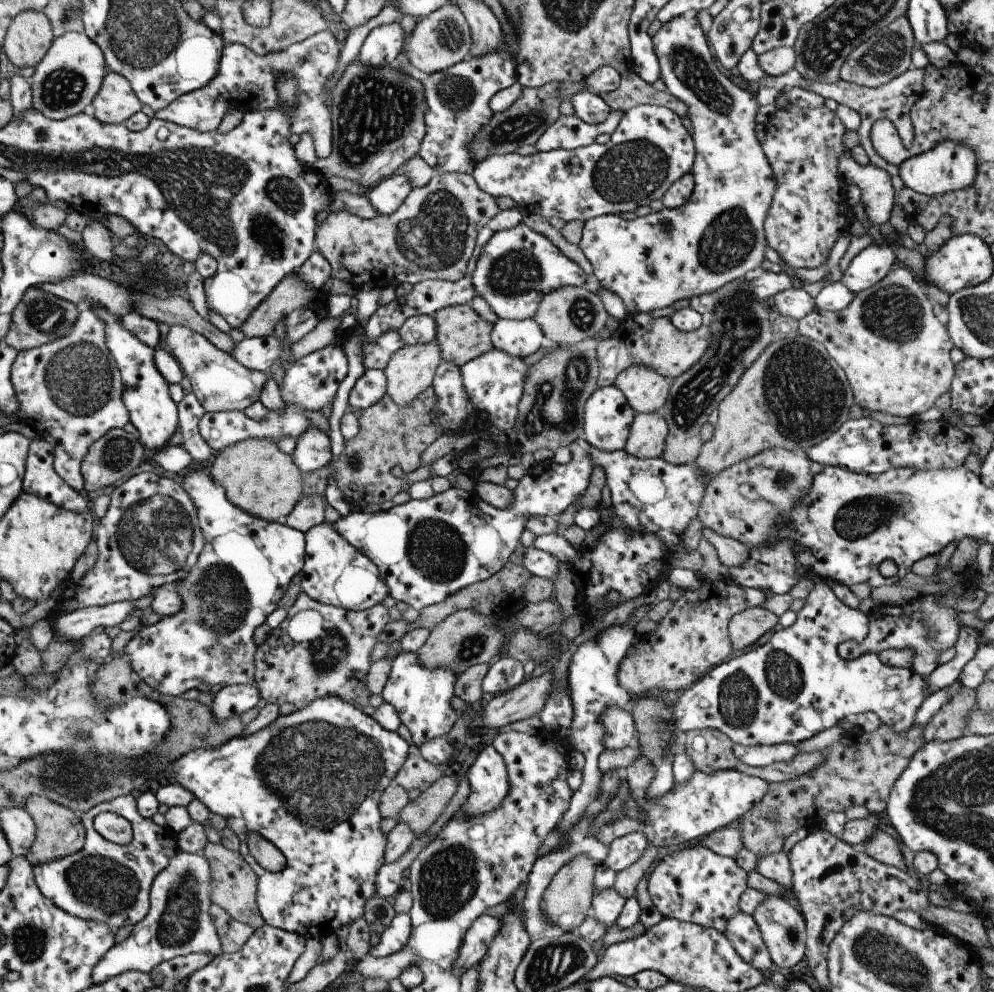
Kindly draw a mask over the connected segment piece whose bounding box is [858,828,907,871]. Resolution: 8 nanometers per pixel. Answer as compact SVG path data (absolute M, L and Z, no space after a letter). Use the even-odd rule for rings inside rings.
M880 828L874 832L874 836L868 842L864 842L858 847L874 860L878 860L878 862L896 866L900 870L907 870L902 850L900 850L900 841L892 838L891 834L887 834Z

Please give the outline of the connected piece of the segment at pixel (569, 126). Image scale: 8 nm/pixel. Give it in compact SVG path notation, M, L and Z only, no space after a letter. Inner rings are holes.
M610 110L610 115L602 124L588 125L580 118L561 115L535 143L537 151L553 149L576 149L595 143L600 134L612 135L620 124L624 112Z

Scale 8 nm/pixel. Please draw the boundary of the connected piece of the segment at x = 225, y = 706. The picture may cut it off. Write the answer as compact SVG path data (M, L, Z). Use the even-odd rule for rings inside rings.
M227 685L214 696L210 708L214 720L226 720L255 708L260 698L260 690L256 685Z

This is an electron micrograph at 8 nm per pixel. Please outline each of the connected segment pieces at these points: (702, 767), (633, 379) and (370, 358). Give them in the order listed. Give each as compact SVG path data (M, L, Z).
M715 729L692 730L686 734L686 755L692 760L696 771L714 774L720 770L734 770L739 759L734 755L734 742L726 734Z
M630 366L620 372L615 386L624 394L635 413L654 413L666 404L670 393L670 380L656 374L648 366Z
M388 330L384 332L380 338L376 338L374 342L366 342L365 334L362 336L364 342L364 358L362 364L366 370L379 369L384 371L390 358L405 346L400 338L400 334L396 330Z

